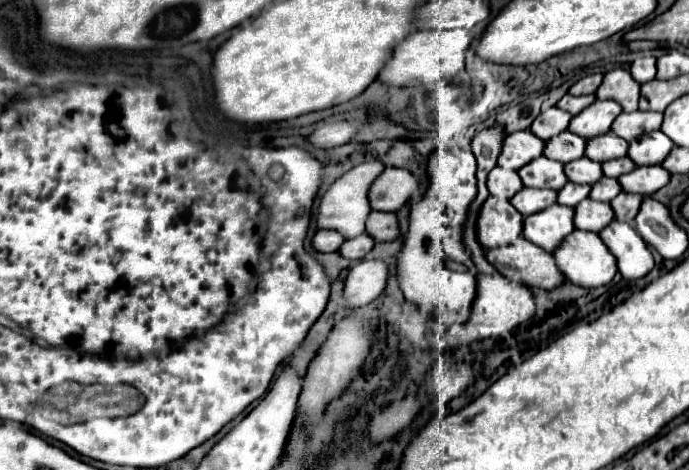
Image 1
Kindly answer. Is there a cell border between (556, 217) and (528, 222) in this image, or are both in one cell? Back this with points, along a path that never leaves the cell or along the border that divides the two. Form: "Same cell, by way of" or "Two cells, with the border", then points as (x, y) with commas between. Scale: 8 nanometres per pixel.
Same cell, by way of (541, 219)

